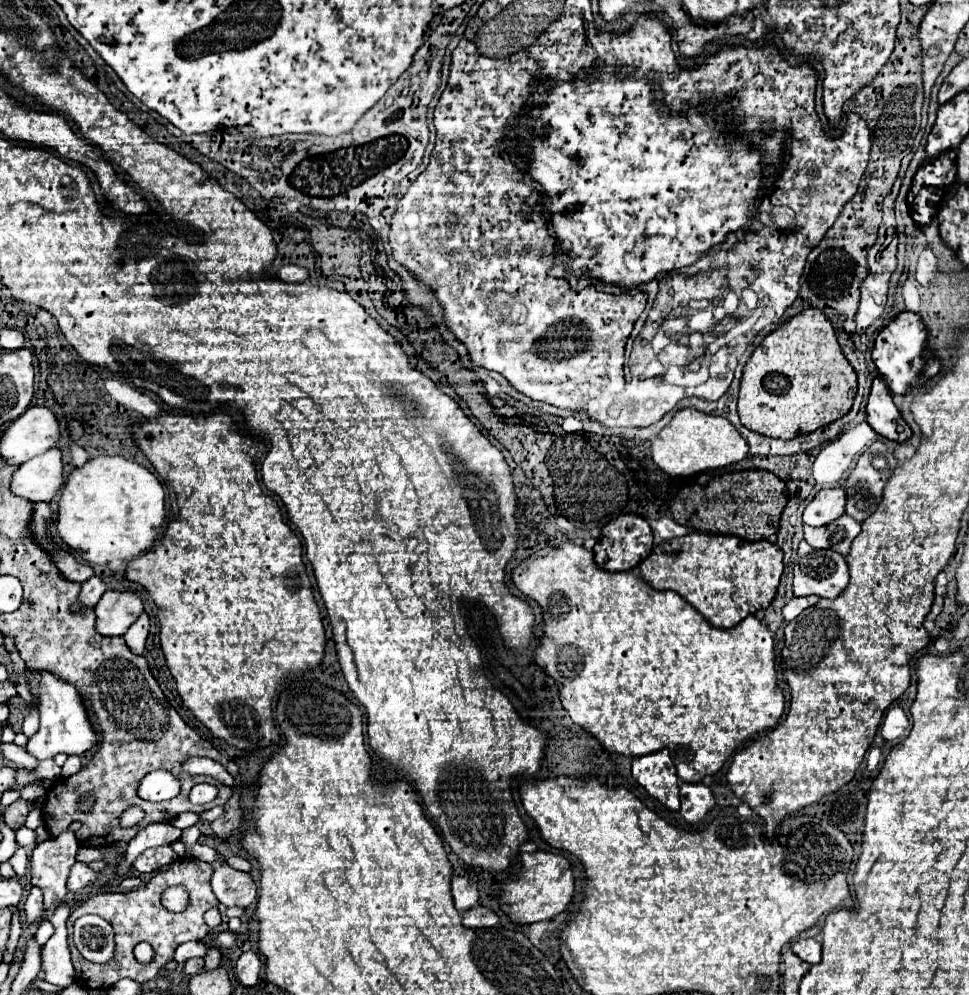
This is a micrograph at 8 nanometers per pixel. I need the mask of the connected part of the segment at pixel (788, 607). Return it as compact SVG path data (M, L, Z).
M807 596L807 598L791 598L785 606L783 606L783 618L787 620L787 622L791 622L791 620L795 620L805 608L809 608L809 606L815 606L819 602L819 598L817 596Z

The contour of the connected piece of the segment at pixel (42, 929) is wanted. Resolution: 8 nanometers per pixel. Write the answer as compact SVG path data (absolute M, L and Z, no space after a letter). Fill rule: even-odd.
M43 920L41 926L39 926L39 930L37 930L37 934L35 934L35 938L43 946L51 936L53 936L53 924L49 920Z

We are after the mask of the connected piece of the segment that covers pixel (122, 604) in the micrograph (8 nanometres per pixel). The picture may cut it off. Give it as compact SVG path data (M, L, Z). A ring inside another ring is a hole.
M107 590L97 602L95 614L95 630L101 636L123 636L133 624L133 620L137 620L143 614L143 604L133 592Z

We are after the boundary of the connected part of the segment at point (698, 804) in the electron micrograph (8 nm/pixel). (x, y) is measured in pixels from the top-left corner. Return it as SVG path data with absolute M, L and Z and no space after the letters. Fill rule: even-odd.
M683 782L679 786L679 796L681 796L679 812L687 822L699 822L715 806L713 792L701 782Z

